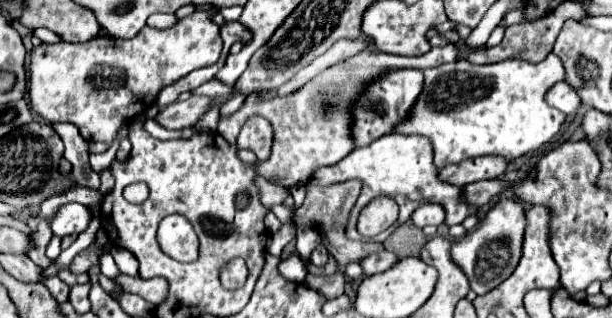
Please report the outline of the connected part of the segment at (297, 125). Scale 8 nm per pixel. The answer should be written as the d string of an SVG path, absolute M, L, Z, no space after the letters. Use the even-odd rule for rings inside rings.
M457 45L435 47L421 57L399 57L399 55L363 51L339 65L325 69L321 75L317 75L315 79L305 83L301 89L297 89L289 97L259 101L257 93L249 95L245 99L245 105L237 113L219 121L217 131L223 135L223 139L227 139L229 143L235 143L241 127L245 125L245 121L249 117L253 117L253 115L265 117L273 127L273 147L271 147L269 159L257 161L255 157L253 159L245 157L241 161L253 165L257 171L257 177L277 179L277 183L283 187L305 185L317 167L333 165L333 163L341 161L347 153L353 151L355 145L349 135L349 123L351 123L349 103L361 93L365 83L373 81L375 77L379 77L381 73L385 73L389 69L403 69L403 67L425 69L425 67L437 67L443 63L453 63L457 59L461 59Z

